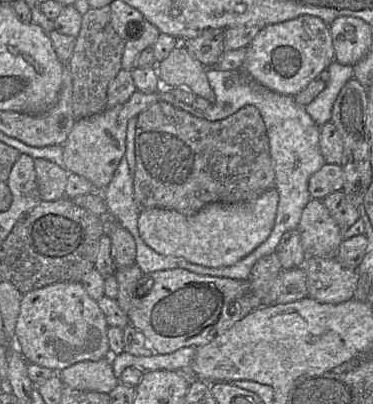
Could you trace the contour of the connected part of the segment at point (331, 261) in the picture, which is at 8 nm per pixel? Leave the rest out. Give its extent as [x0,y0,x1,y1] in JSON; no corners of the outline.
[301,257,357,304]

